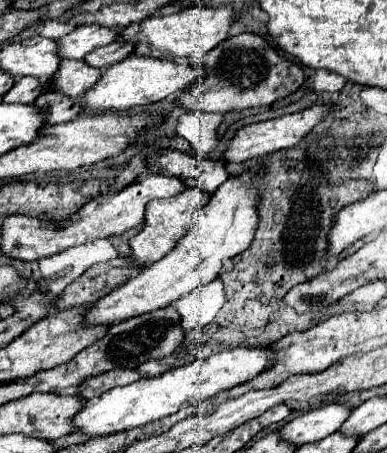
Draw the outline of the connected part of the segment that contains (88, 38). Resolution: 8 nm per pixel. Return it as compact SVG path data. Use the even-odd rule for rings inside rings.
M79 25L75 31L59 39L59 55L63 59L83 59L97 47L109 45L119 37L117 27L103 27L103 25Z

